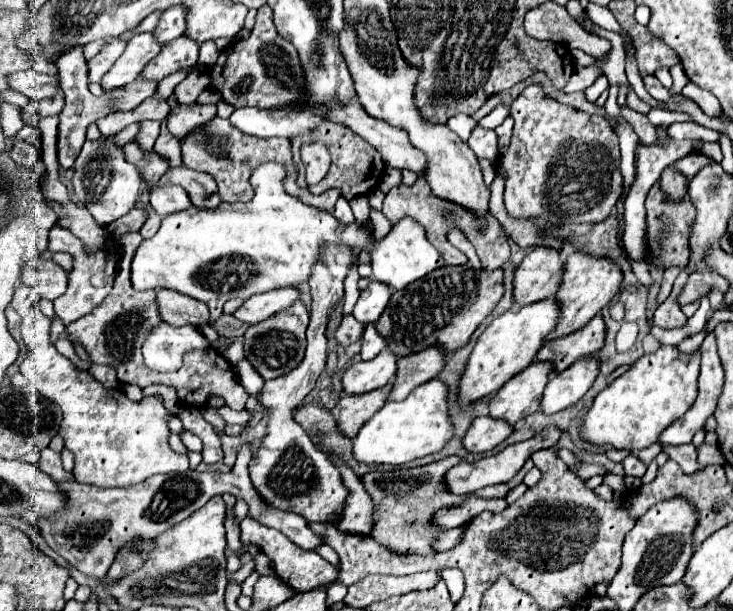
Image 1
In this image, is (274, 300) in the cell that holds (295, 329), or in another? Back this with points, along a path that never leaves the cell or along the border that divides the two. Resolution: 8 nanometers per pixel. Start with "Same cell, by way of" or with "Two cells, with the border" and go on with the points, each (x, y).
Two cells, with the border (249, 325), (269, 320), (269, 317), (272, 317), (275, 313), (280, 313), (301, 300)

